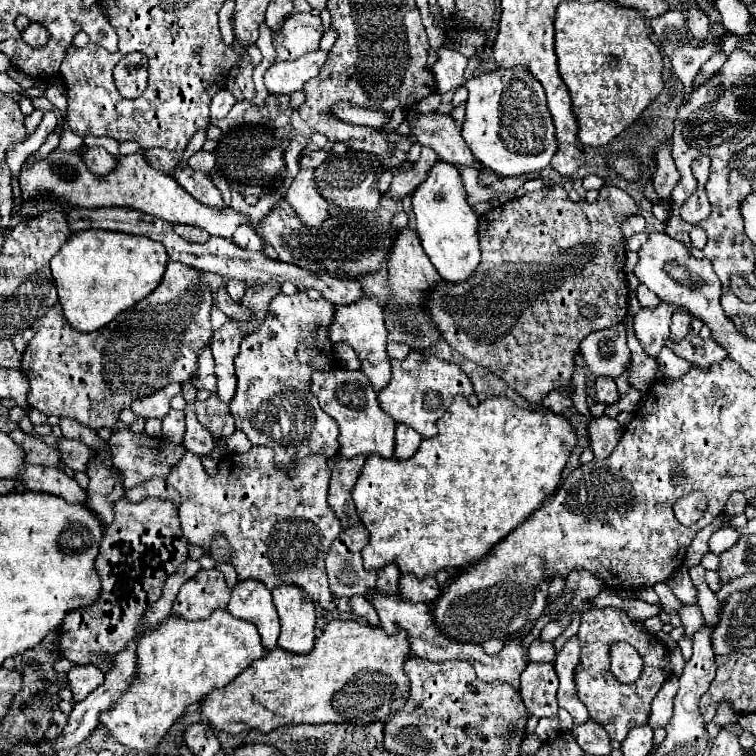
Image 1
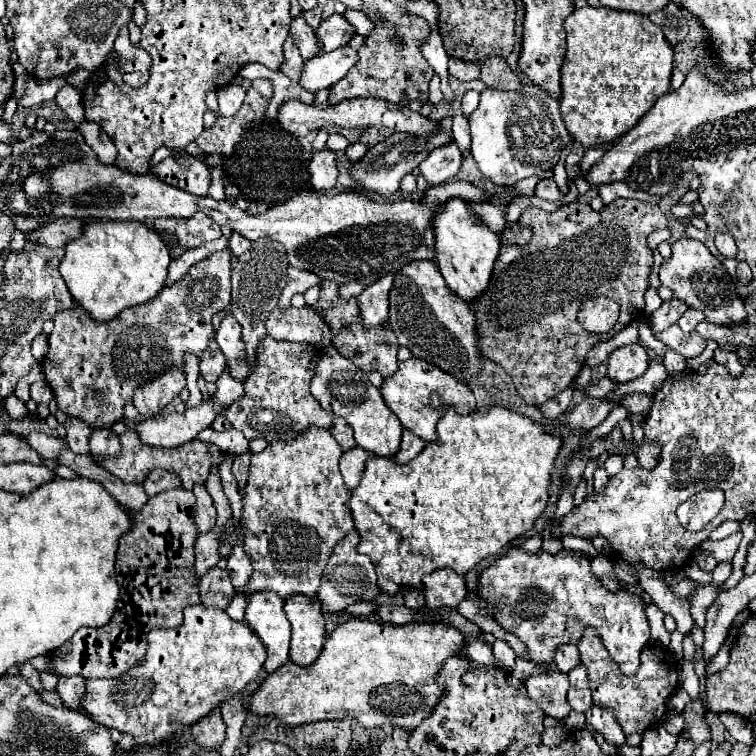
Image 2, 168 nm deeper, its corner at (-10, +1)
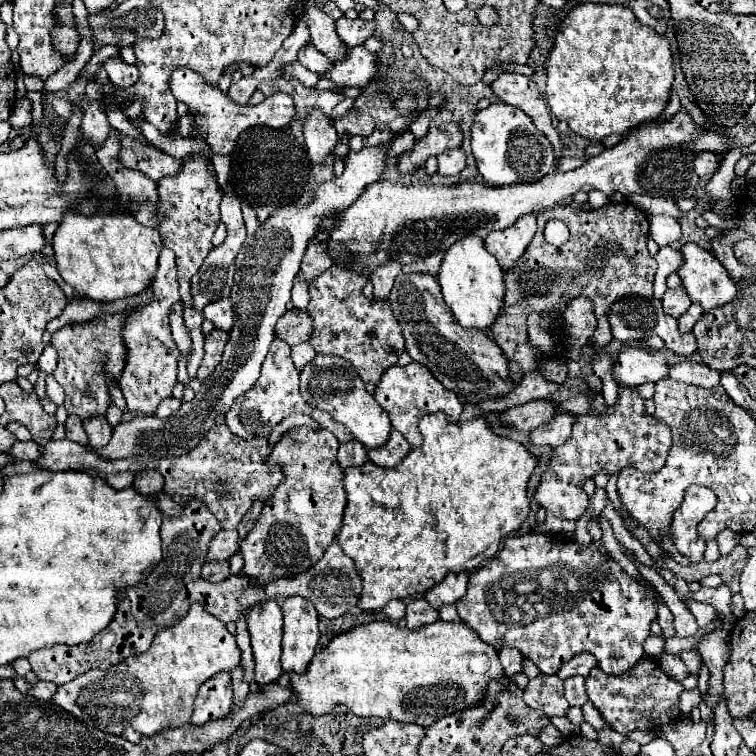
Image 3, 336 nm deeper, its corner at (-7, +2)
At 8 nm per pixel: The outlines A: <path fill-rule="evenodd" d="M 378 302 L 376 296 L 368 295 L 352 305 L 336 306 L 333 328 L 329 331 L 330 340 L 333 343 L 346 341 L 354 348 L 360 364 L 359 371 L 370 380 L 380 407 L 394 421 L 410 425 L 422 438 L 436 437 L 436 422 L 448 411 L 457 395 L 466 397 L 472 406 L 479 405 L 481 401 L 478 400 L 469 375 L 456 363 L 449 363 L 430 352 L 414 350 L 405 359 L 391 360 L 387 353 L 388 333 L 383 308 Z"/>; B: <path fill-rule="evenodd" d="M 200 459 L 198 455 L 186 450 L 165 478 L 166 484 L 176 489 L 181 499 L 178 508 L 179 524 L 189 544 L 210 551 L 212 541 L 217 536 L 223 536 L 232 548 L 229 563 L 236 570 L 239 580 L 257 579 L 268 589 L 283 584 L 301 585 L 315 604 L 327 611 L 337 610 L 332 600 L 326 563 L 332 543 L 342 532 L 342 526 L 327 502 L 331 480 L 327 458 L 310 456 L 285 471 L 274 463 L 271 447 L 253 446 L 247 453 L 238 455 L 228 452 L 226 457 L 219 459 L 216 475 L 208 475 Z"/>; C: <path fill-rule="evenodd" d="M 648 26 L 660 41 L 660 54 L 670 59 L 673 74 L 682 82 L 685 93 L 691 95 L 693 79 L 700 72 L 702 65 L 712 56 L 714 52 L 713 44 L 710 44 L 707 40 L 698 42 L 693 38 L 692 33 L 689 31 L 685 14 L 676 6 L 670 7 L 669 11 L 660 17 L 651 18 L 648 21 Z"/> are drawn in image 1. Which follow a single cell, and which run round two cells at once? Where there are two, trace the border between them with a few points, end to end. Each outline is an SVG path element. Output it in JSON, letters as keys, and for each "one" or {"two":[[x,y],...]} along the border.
{"A":{"two":[[391,360],[389,380],[377,394]]},"B":"one","C":"one"}

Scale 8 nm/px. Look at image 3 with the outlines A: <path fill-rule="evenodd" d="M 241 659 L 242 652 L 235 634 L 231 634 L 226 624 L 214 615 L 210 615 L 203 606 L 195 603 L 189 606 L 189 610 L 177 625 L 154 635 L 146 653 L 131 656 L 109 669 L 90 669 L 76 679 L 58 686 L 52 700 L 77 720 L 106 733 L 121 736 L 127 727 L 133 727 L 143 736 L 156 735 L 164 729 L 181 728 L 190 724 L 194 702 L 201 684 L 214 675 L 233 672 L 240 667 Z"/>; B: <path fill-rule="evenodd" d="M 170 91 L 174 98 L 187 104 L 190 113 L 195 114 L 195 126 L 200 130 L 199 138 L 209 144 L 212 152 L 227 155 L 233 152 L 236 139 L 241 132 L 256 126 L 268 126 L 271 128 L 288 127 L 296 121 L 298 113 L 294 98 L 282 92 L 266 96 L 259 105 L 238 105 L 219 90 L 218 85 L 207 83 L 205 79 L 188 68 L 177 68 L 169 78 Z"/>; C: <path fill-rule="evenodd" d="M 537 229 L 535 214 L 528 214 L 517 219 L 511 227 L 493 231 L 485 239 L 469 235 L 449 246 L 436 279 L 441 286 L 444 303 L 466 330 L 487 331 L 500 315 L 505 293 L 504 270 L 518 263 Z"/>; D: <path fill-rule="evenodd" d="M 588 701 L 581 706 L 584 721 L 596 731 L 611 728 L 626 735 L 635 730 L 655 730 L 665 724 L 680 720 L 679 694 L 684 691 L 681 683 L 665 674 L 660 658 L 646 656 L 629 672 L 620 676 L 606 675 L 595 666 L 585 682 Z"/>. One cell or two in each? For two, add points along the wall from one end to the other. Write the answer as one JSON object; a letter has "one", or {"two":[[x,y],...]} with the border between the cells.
{"A":"one","B":"one","C":{"two":[[484,239],[483,245],[496,258],[498,265],[503,270]]},"D":{"two":[[588,701],[598,710],[610,727]]}}

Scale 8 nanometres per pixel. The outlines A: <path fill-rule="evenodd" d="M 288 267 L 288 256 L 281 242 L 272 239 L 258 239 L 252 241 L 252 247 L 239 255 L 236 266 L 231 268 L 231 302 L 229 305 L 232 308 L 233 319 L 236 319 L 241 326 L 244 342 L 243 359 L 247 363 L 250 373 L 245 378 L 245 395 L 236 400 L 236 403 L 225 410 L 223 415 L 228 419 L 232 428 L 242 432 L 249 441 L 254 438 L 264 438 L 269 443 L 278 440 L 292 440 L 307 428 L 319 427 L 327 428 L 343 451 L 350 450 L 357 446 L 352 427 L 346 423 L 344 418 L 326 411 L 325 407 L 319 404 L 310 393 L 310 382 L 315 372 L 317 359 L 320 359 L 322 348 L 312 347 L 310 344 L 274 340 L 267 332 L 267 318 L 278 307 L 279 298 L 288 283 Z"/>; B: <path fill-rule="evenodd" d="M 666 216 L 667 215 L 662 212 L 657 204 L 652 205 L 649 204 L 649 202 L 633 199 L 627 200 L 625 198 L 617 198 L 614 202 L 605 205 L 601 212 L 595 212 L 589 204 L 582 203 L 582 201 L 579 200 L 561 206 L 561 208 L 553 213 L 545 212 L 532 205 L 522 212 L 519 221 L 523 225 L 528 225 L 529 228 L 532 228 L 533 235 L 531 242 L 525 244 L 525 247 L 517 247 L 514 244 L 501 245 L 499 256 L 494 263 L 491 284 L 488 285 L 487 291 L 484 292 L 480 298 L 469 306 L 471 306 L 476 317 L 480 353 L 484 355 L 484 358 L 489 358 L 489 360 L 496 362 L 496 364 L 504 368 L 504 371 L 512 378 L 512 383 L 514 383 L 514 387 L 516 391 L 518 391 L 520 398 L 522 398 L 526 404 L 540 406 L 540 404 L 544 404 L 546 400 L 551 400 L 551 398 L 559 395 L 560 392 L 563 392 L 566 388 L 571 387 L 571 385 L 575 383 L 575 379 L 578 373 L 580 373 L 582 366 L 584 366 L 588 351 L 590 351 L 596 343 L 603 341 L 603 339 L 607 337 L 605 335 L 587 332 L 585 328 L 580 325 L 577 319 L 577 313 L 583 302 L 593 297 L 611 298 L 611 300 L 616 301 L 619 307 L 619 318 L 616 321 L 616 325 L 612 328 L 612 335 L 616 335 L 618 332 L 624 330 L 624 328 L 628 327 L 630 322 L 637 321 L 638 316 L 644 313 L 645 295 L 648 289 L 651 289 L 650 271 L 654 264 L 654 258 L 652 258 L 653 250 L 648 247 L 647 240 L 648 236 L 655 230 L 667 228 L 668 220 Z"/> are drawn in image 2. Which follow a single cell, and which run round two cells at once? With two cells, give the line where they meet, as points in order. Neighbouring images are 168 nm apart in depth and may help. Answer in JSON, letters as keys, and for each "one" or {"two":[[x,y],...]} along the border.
{"A":{"two":[[269,335],[262,341],[257,361],[250,372]]},"B":"one"}

